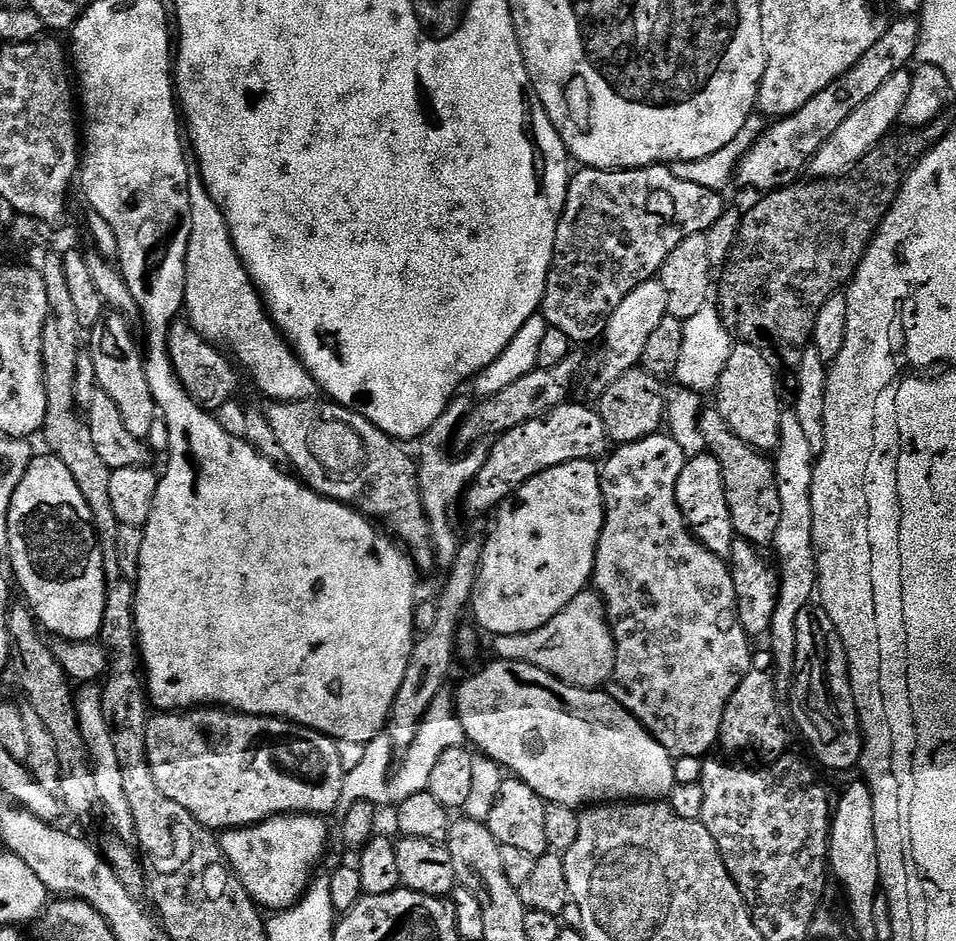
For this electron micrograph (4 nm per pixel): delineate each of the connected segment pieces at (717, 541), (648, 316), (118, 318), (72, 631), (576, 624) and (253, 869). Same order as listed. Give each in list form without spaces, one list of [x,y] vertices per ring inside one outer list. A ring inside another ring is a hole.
[[[710,454],[685,459],[682,474],[678,474],[676,501],[692,535],[706,545],[716,556],[731,557],[732,544],[738,539],[732,529],[730,506],[726,498],[724,471],[722,466]]]
[[[653,278],[640,284],[633,292],[626,294],[626,298],[622,298],[622,306],[618,306],[618,310],[614,310],[602,337],[604,365],[600,368],[601,385],[611,384],[622,373],[629,372],[641,363],[650,334],[666,315],[669,315],[668,295],[659,279]]]
[[[113,315],[113,320],[101,323],[95,329],[96,345],[92,352],[92,372],[96,375],[99,391],[102,391],[112,399],[126,422],[126,430],[134,434],[134,438],[147,441],[148,435],[158,428],[158,409],[154,402],[154,394],[150,394],[150,382],[146,382],[146,370],[144,369],[145,357],[142,348],[136,345],[132,337],[132,328],[123,315]]]
[[[43,454],[31,461],[20,485],[14,490],[8,506],[8,543],[6,551],[12,559],[10,572],[15,583],[24,591],[23,599],[39,627],[45,633],[62,640],[95,641],[103,624],[106,610],[107,584],[104,577],[103,554],[92,511],[74,482],[74,474],[62,466],[57,456]]]
[[[585,590],[570,602],[557,616],[550,618],[544,626],[526,634],[506,634],[497,636],[491,641],[497,657],[502,660],[521,660],[527,664],[546,670],[551,676],[557,676],[562,682],[574,684],[578,688],[599,689],[612,679],[614,658],[616,657],[616,639],[612,636],[612,626],[608,622],[608,614],[604,610],[604,601],[595,591]]]
[[[320,814],[271,816],[249,828],[227,829],[219,837],[223,859],[261,909],[273,908],[271,911],[279,914],[293,908],[304,895],[313,875],[312,863],[328,844],[328,824],[324,820]]]

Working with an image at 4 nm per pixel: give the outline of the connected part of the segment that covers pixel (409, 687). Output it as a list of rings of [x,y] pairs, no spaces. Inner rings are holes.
[[[447,573],[446,582],[436,602],[434,620],[430,630],[415,641],[411,656],[407,662],[406,674],[403,675],[402,684],[391,706],[388,717],[386,733],[391,738],[393,749],[404,754],[411,747],[417,734],[423,715],[443,689],[443,684],[456,656],[456,578],[454,573]]]

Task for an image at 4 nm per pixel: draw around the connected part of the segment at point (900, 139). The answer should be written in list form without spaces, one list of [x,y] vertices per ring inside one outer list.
[[[904,130],[901,136],[895,136],[873,148],[844,176],[808,178],[788,184],[785,188],[777,188],[774,192],[761,195],[760,201],[741,218],[736,246],[730,252],[736,260],[740,260],[740,264],[732,268],[732,276],[728,276],[728,280],[721,276],[718,280],[720,319],[737,341],[759,345],[760,336],[765,336],[786,363],[799,366],[803,352],[812,344],[818,310],[822,310],[829,298],[837,295],[851,281],[856,267],[876,237],[880,223],[892,209],[892,203],[904,184],[904,177],[924,155],[924,136],[916,136],[911,130]]]

